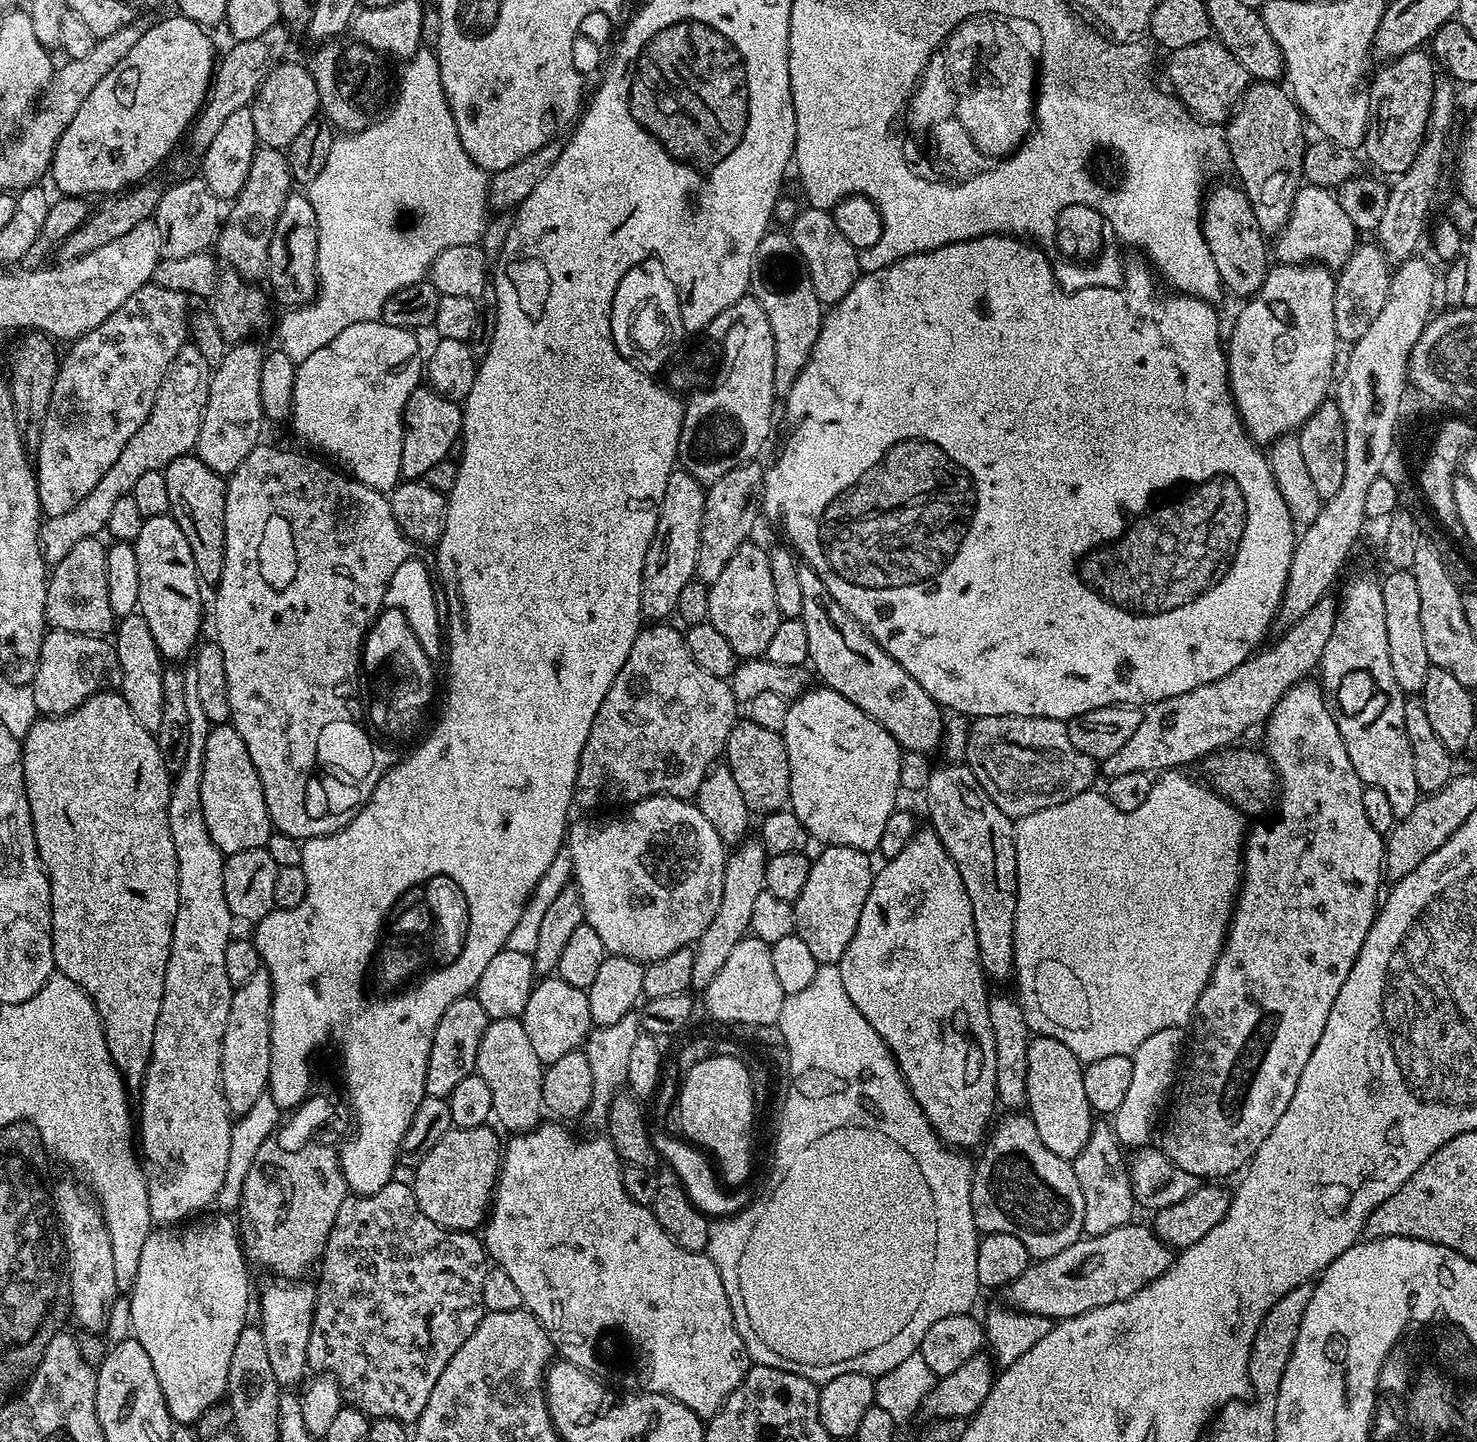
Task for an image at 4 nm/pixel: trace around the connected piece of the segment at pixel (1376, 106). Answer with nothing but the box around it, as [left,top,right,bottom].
[1362,50,1438,174]

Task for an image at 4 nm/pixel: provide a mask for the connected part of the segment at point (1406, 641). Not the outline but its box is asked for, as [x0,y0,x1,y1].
[1380,570,1432,694]

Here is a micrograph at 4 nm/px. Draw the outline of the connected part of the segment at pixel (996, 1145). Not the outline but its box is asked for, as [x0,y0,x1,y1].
[972,1114,1084,1260]

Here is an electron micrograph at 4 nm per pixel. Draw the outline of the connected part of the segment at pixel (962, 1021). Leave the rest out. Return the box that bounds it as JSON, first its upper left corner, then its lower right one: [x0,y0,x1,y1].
[840,826,998,1150]

